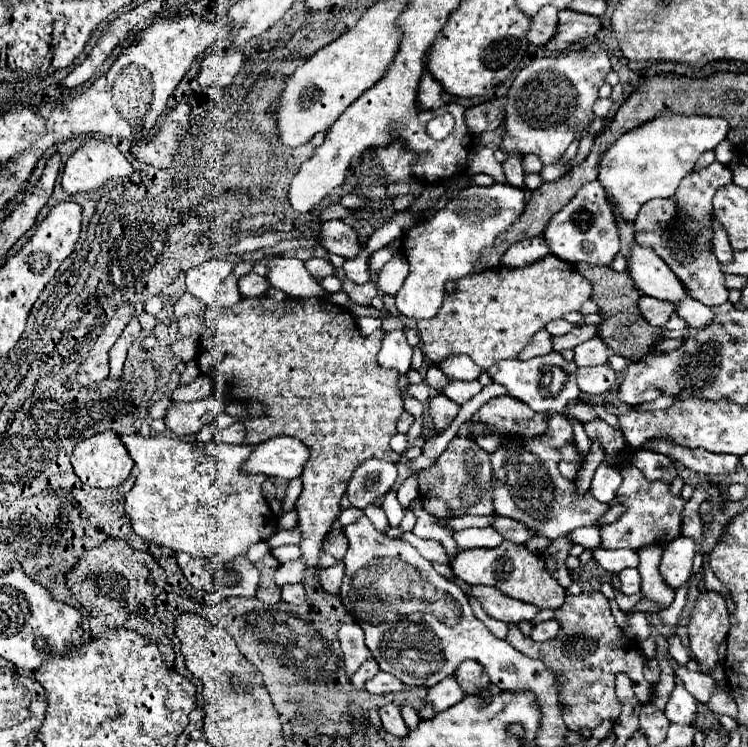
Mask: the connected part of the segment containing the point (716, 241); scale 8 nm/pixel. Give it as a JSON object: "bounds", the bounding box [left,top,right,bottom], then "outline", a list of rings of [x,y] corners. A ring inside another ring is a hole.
{"bounds":[712,219,732,263],"outline":[[[712,219],[714,231],[712,231],[712,251],[718,257],[720,263],[730,263],[732,261],[732,247],[728,243],[728,235],[722,227],[722,223],[718,223],[718,219]]]}

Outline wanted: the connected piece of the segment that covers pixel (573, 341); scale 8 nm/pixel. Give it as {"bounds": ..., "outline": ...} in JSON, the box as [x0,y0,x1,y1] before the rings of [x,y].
{"bounds":[554,325,596,353],"outline":[[[584,325],[584,327],[574,327],[572,331],[568,331],[562,337],[554,337],[554,351],[560,353],[564,349],[574,349],[576,345],[596,337],[596,325]]]}

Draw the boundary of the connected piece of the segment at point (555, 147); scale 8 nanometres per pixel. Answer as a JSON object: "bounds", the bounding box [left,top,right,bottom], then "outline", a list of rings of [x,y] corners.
{"bounds":[502,45,612,165],"outline":[[[592,45],[578,53],[532,59],[530,65],[520,69],[508,91],[502,147],[508,153],[534,153],[544,165],[560,159],[574,139],[586,135],[592,121],[592,105],[610,69],[612,65],[602,45]]]}

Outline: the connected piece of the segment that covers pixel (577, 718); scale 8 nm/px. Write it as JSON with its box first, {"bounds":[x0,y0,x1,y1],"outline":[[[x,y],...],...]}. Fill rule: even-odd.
{"bounds":[506,593,652,731],"outline":[[[602,593],[566,595],[566,601],[564,601],[562,609],[558,611],[556,619],[560,621],[560,631],[554,639],[550,639],[546,643],[532,641],[530,637],[522,635],[516,625],[510,625],[510,633],[508,633],[506,641],[516,651],[520,651],[528,657],[540,659],[542,663],[546,663],[546,667],[550,667],[550,671],[554,671],[554,675],[558,675],[558,695],[560,695],[560,703],[562,703],[562,717],[564,717],[564,723],[568,729],[572,729],[572,731],[578,731],[580,727],[594,729],[604,719],[617,719],[622,711],[622,705],[615,691],[615,677],[618,673],[626,673],[630,677],[632,689],[642,705],[651,702],[652,684],[644,679],[644,658],[641,657],[640,651],[636,647],[638,644],[626,637],[624,631],[616,625],[614,615],[610,613],[610,603]]]}

